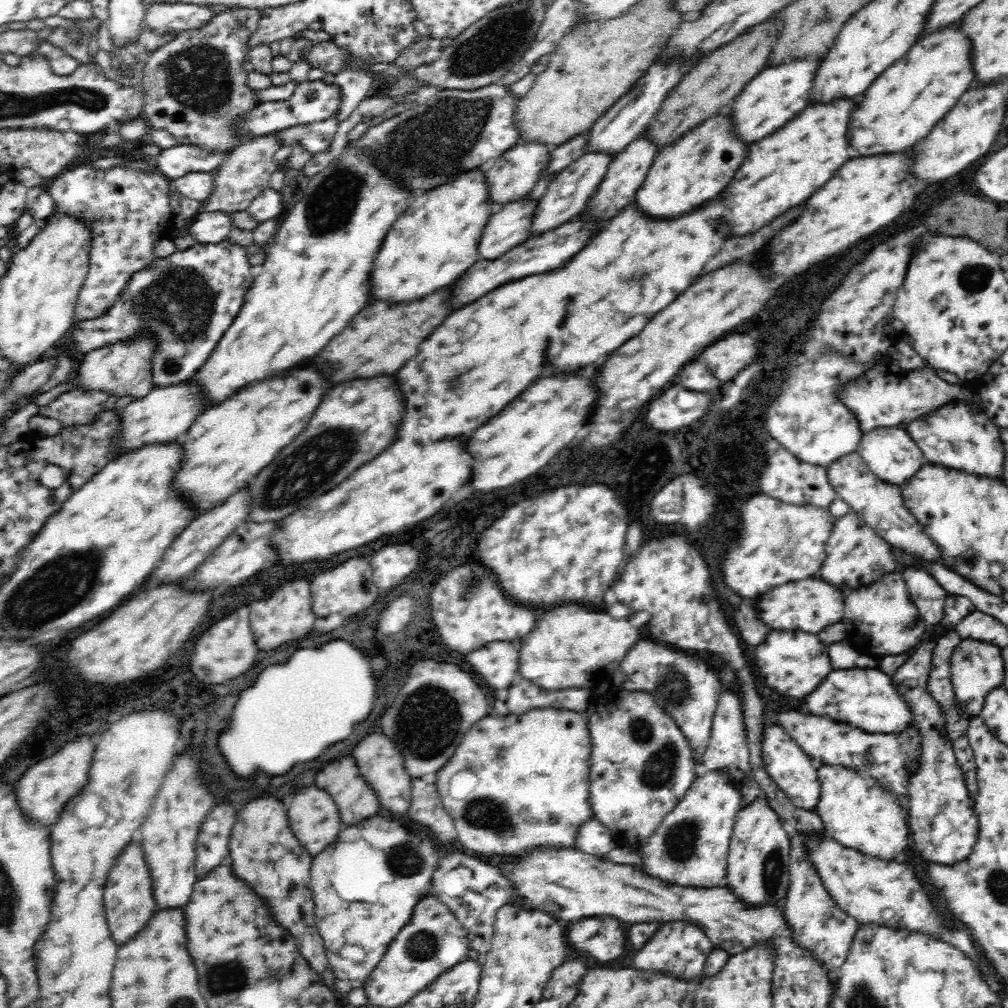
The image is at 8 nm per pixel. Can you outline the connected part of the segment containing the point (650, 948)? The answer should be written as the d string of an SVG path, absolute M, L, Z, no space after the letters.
M686 921L661 923L655 933L634 954L637 969L662 971L674 977L690 978L703 972L707 954L714 948L709 936L698 926Z

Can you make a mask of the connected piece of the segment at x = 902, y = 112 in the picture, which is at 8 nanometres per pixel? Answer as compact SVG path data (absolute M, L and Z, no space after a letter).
M954 21L941 29L926 33L910 48L904 60L898 60L870 90L866 90L862 110L854 116L854 148L860 154L880 154L882 150L903 151L924 140L934 126L956 106L960 96L970 89L976 81L976 69L972 63L974 43L962 32L962 22Z

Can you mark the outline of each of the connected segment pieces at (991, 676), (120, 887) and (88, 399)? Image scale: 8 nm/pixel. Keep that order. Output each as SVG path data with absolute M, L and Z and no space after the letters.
M974 638L963 639L951 660L951 684L955 698L964 705L964 711L969 716L980 715L985 696L995 688L1001 687L1006 679L1003 648Z
M130 842L120 852L107 880L106 892L104 892L106 920L113 939L120 945L120 942L134 938L146 926L146 922L152 918L152 914L156 910L152 875L150 875L146 857L144 857L144 850L138 842Z
M72 389L56 397L50 404L39 408L40 415L48 418L56 418L62 422L62 426L77 425L78 423L92 423L94 416L104 410L104 404L108 402L110 394L106 390Z

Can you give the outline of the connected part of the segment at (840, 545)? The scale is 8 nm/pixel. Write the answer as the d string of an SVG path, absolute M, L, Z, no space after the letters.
M849 508L842 516L835 517L830 538L826 542L826 560L819 575L822 579L843 587L846 592L852 591L852 588L868 586L884 574L893 574L907 567L900 561L896 549L898 548L892 543L878 535L854 509Z

